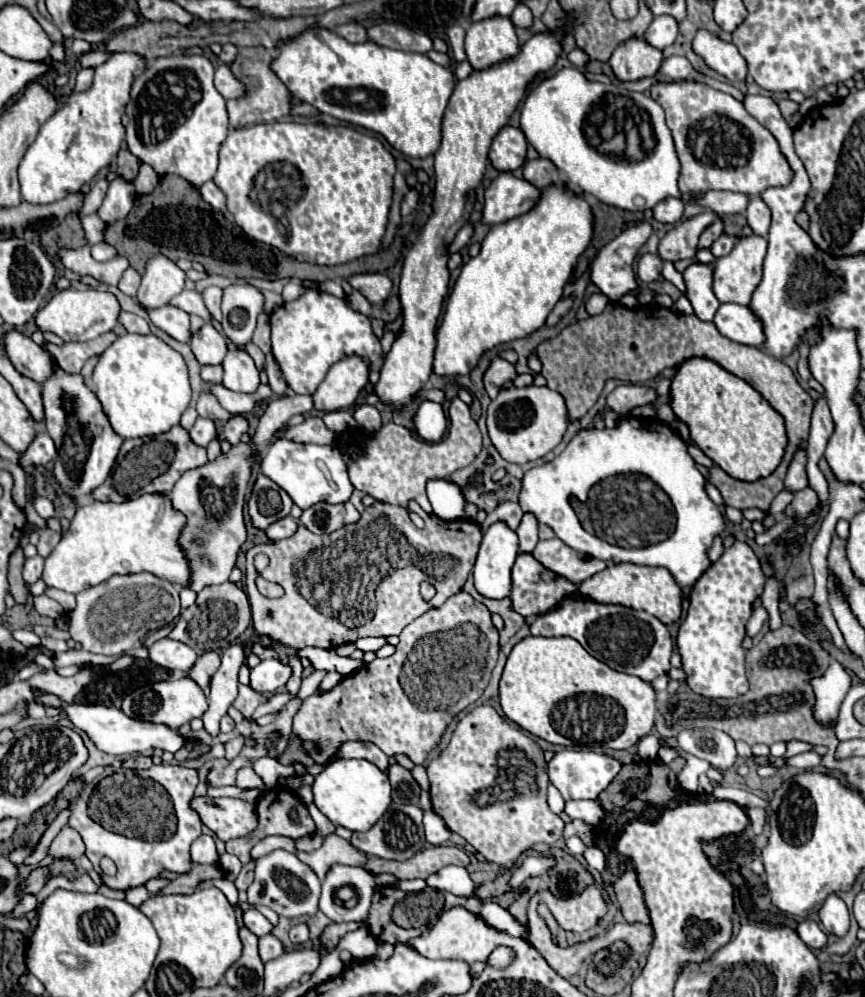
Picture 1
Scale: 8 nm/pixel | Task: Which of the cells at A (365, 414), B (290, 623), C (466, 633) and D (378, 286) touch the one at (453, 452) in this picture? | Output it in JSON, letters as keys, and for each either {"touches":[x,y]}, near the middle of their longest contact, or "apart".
{"A":{"touches":[372,432]},"B":{"touches":[406,503]},"C":"apart","D":"apart"}

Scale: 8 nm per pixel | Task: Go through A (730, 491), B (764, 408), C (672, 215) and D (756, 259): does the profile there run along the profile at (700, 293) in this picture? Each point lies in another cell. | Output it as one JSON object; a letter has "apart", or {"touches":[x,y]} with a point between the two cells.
{"A":{"touches":[701,319]},"B":"apart","C":"apart","D":{"touches":[712,286]}}

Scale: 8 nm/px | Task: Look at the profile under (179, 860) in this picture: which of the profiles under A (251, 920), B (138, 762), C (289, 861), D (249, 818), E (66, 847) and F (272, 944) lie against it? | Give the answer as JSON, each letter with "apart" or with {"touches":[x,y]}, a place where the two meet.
{"A":"apart","B":{"touches":[135,769]},"C":"apart","D":{"touches":[195,810]},"E":{"touches":[80,835]},"F":"apart"}

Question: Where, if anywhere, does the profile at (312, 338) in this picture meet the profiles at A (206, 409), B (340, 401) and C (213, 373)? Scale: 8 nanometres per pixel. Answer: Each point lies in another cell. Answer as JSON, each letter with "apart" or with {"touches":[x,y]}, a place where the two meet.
{"A":"apart","B":{"touches":[339,360]},"C":"apart"}

